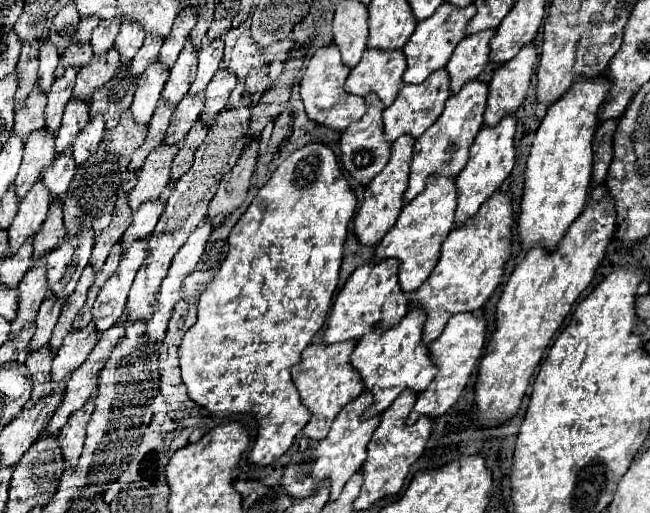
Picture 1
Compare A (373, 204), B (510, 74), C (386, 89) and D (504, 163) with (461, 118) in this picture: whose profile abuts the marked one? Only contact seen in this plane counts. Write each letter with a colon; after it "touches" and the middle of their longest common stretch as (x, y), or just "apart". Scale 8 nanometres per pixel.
A: touches (409, 170)
B: touches (485, 104)
C: apart
D: touches (468, 151)

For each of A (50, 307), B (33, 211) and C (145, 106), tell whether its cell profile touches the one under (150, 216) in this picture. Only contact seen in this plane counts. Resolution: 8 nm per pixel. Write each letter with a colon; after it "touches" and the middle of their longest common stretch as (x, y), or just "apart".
A: apart
B: apart
C: apart

